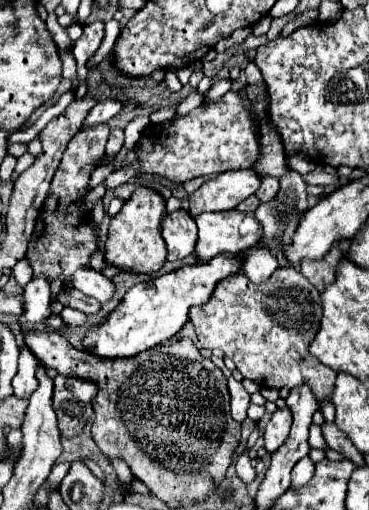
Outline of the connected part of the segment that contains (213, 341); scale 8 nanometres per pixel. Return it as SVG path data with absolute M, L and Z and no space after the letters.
M290 264L278 268L272 274L270 282L266 284L252 284L242 272L236 272L220 280L220 284L216 284L208 304L190 308L190 320L196 328L196 336L202 348L222 350L228 358L232 358L232 362L242 372L242 376L254 380L258 386L280 390L284 386L294 388L296 384L310 384L318 402L332 396L332 388L336 380L336 372L320 364L308 352L308 344L312 342L312 338L320 328L320 316L322 316L320 292Z

